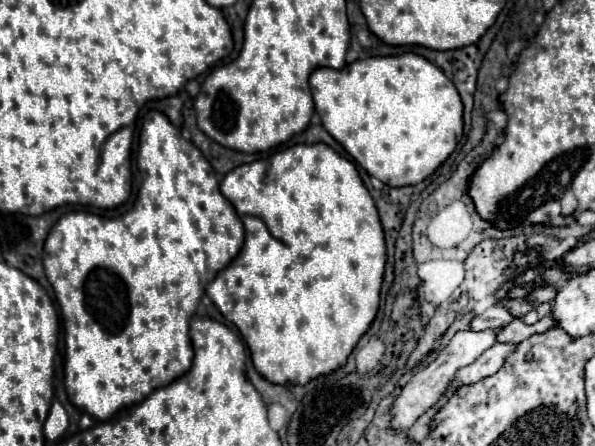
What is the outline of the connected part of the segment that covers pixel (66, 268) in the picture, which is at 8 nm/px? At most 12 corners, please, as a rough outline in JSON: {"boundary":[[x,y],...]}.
{"boundary":[[168,117],[132,213],[44,245],[66,391],[96,421],[190,371],[242,221]]}

